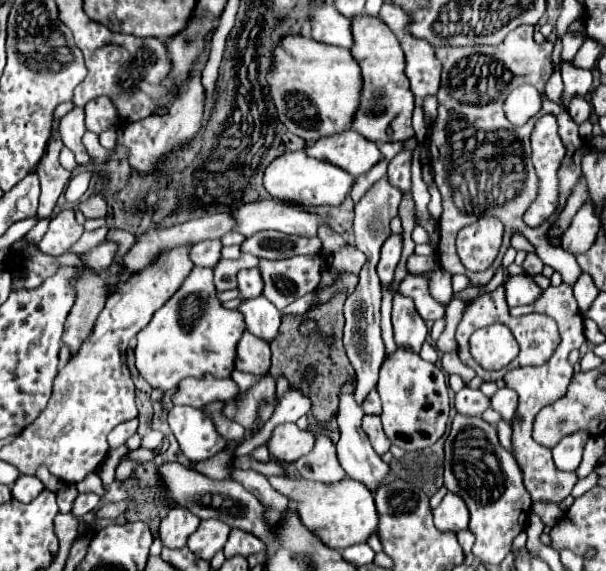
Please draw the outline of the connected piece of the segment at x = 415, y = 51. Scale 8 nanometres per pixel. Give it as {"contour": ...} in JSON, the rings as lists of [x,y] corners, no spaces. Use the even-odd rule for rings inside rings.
{"contour":[[[405,34],[401,38],[401,48],[405,52],[407,78],[411,82],[411,92],[415,96],[413,130],[415,130],[417,142],[423,144],[429,134],[429,124],[425,122],[425,116],[423,116],[423,100],[439,92],[441,62],[435,58],[433,48],[427,46],[425,40],[411,38],[411,34]]]}

